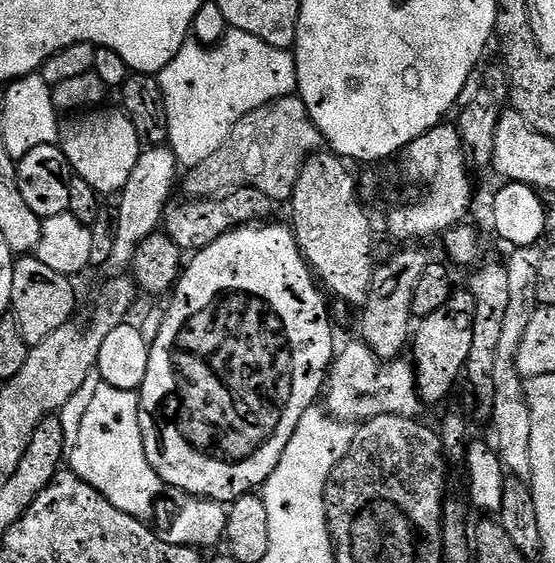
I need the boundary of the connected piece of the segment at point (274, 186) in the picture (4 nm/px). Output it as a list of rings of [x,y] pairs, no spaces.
[[[298,94],[286,95],[241,117],[241,121],[233,125],[233,133],[229,133],[225,145],[182,176],[181,191],[183,187],[184,196],[193,199],[213,199],[238,187],[256,187],[276,205],[286,204],[297,185],[297,177],[301,177],[305,161],[324,143],[323,134],[309,117],[303,100]]]

